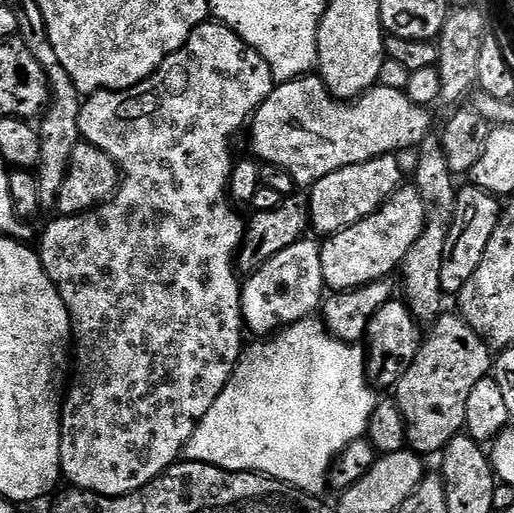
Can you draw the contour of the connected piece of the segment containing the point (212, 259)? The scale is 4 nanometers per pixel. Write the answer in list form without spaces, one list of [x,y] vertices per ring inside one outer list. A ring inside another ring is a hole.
[[[205,22],[192,31],[190,38],[174,55],[162,61],[157,72],[146,77],[140,84],[132,88],[94,92],[81,103],[80,135],[83,143],[98,146],[98,150],[105,152],[114,161],[124,177],[111,200],[101,204],[99,208],[77,212],[75,216],[56,218],[45,230],[44,237],[40,236],[38,240],[40,260],[44,263],[46,274],[56,283],[56,289],[72,323],[71,343],[74,345],[76,373],[73,376],[71,373],[60,413],[60,471],[63,479],[69,480],[72,488],[83,488],[84,491],[96,492],[99,496],[125,496],[146,486],[181,459],[184,447],[199,426],[200,419],[208,413],[210,406],[214,406],[218,394],[222,394],[222,390],[228,385],[228,379],[236,368],[236,361],[242,355],[242,280],[234,261],[244,241],[246,224],[224,205],[232,168],[220,167],[232,156],[232,139],[239,134],[243,124],[245,127],[251,121],[258,106],[266,102],[273,87],[270,66],[266,58],[258,54],[258,50],[251,48],[239,34],[226,25]]]

